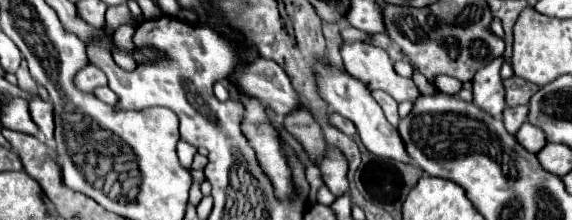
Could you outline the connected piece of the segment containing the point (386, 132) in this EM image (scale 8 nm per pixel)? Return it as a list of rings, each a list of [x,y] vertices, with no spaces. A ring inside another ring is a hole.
[[[324,63],[320,67],[318,83],[320,83],[320,95],[324,97],[324,101],[330,105],[332,111],[340,113],[342,117],[350,119],[356,125],[358,137],[360,137],[360,141],[364,143],[364,147],[370,153],[380,155],[380,157],[386,157],[386,159],[396,159],[396,161],[402,161],[402,163],[410,163],[410,155],[408,155],[408,151],[406,151],[406,147],[404,147],[398,131],[386,121],[380,105],[372,99],[372,95],[366,89],[364,83],[356,81],[354,77],[350,77],[344,71],[332,69],[328,63]]]

